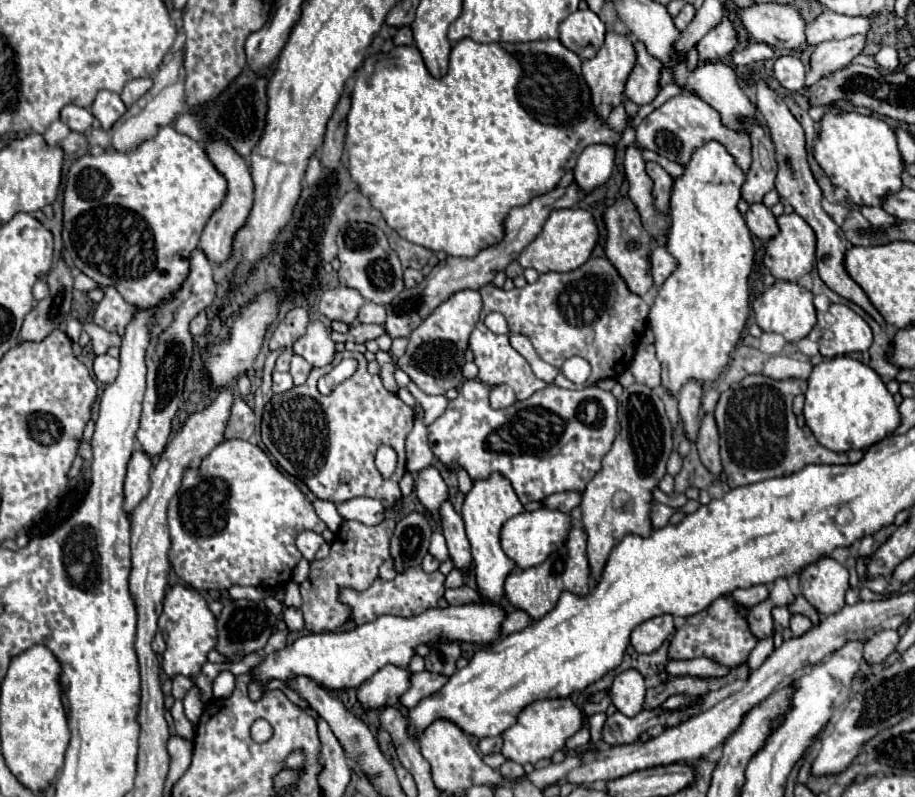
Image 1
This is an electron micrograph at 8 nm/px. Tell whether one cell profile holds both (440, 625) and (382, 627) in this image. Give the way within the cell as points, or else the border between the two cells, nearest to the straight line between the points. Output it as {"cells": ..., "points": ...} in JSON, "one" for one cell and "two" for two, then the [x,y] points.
{"cells":"one","points":[[423,622],[387,622]]}

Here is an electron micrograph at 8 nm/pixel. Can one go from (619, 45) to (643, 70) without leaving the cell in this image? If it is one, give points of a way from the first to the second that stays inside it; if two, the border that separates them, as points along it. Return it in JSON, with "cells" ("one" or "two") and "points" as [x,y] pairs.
{"cells":"two","points":[[624,99],[624,89],[627,78],[629,77],[629,74],[631,73],[633,66],[636,64],[636,54],[633,46],[634,42]]}

